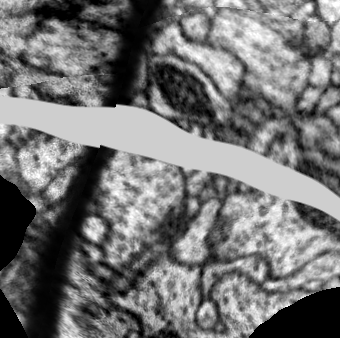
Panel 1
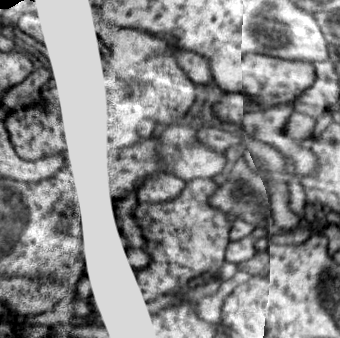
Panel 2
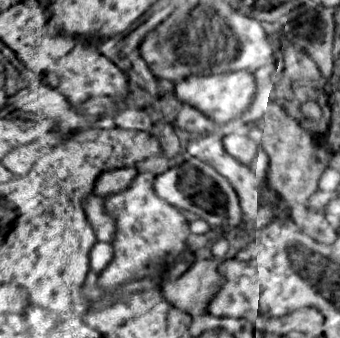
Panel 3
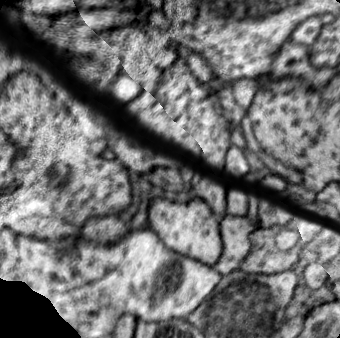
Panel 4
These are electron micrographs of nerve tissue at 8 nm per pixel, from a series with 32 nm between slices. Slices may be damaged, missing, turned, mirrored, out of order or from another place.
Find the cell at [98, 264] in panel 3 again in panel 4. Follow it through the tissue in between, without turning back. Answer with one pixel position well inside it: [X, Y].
[126, 89]

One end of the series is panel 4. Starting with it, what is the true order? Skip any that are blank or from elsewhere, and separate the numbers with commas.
4, 2, 1, 3

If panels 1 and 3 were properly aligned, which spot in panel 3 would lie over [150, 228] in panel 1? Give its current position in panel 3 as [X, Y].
[145, 264]

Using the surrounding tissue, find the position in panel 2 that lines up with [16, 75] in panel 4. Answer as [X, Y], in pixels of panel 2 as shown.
[16, 151]

